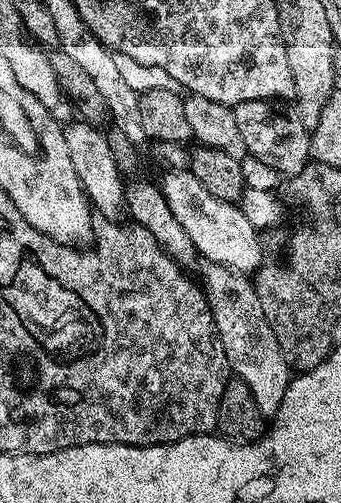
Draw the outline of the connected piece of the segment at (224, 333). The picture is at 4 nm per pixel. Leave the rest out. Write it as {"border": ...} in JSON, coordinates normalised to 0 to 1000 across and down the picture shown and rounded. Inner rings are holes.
{"border":[[[613,521],[592,529],[587,565],[616,602],[677,742],[739,775],[739,791],[751,791],[768,829],[801,831],[809,815],[821,815],[821,799],[833,799],[833,775],[845,775],[850,765],[856,734],[821,696],[821,680],[809,680],[809,664],[798,664],[798,648],[774,624],[774,608],[762,608],[757,581],[736,555],[713,543]]]}

